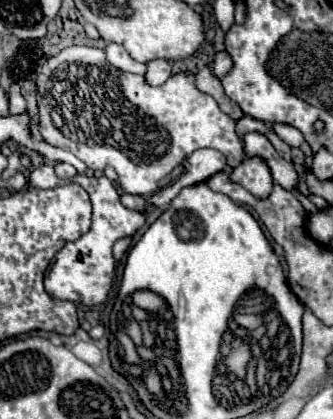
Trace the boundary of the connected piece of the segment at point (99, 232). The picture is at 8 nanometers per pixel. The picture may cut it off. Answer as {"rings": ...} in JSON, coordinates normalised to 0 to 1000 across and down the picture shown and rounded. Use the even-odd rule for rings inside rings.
{"rings":[[[120,394],[84,422],[84,437],[96,446],[114,446],[114,451],[150,451],[150,446],[168,446],[168,442],[186,442],[186,437],[204,437],[204,432],[234,437],[264,456],[276,494],[282,494],[276,542],[270,542],[270,551],[258,561],[246,561],[240,570],[228,570],[216,580],[198,580],[192,594],[180,594],[168,604],[162,623],[150,628],[150,637],[144,637],[144,647],[132,656],[132,685],[168,714],[228,718],[228,723],[252,723],[252,728],[294,728],[294,723],[318,718],[324,695],[336,685],[342,637],[348,637],[348,623],[342,623],[342,609],[336,609],[342,575],[354,575],[354,570],[366,570],[378,561],[402,561],[432,537],[438,518],[426,508],[378,499],[360,484],[360,465],[342,451],[336,432],[324,422],[312,422],[312,418],[258,422],[252,413],[234,413],[216,427],[186,432],[186,427],[168,422],[156,394]]]}

